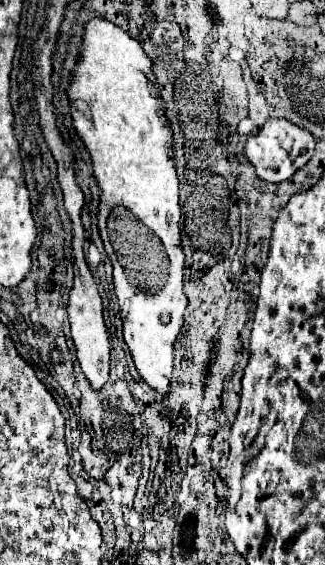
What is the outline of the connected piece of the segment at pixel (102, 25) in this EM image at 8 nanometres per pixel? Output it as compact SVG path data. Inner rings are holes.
M95 17L85 25L81 59L75 67L67 95L71 103L73 125L93 159L93 171L101 187L97 219L101 239L105 243L105 253L113 263L115 293L119 299L125 343L141 379L161 395L169 395L173 349L183 327L183 313L187 307L187 297L183 293L185 253L181 247L179 179L173 157L173 133L165 117L165 101L159 93L153 63L145 55L139 41L129 37L115 23Z

